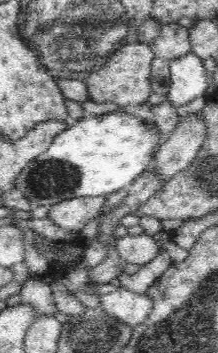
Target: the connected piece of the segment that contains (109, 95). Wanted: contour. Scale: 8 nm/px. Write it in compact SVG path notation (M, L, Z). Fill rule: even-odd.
M129 42L116 49L109 61L97 72L86 76L85 82L89 90L91 101L103 103L114 101L122 106L139 105L148 101L152 93L151 87L151 65L155 57L152 44L143 42Z

